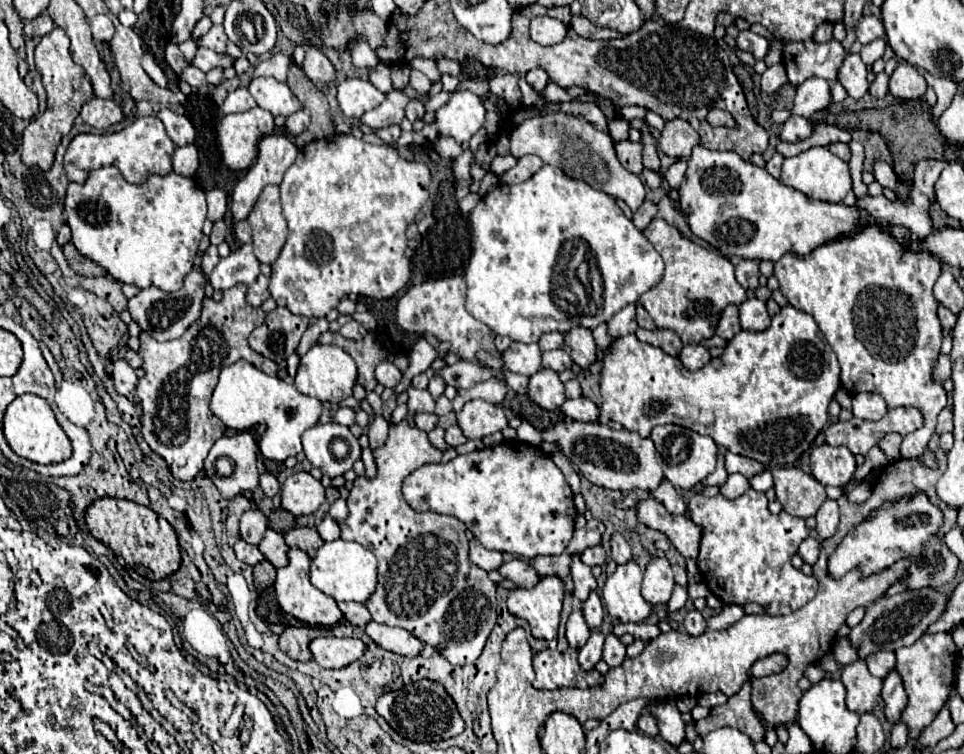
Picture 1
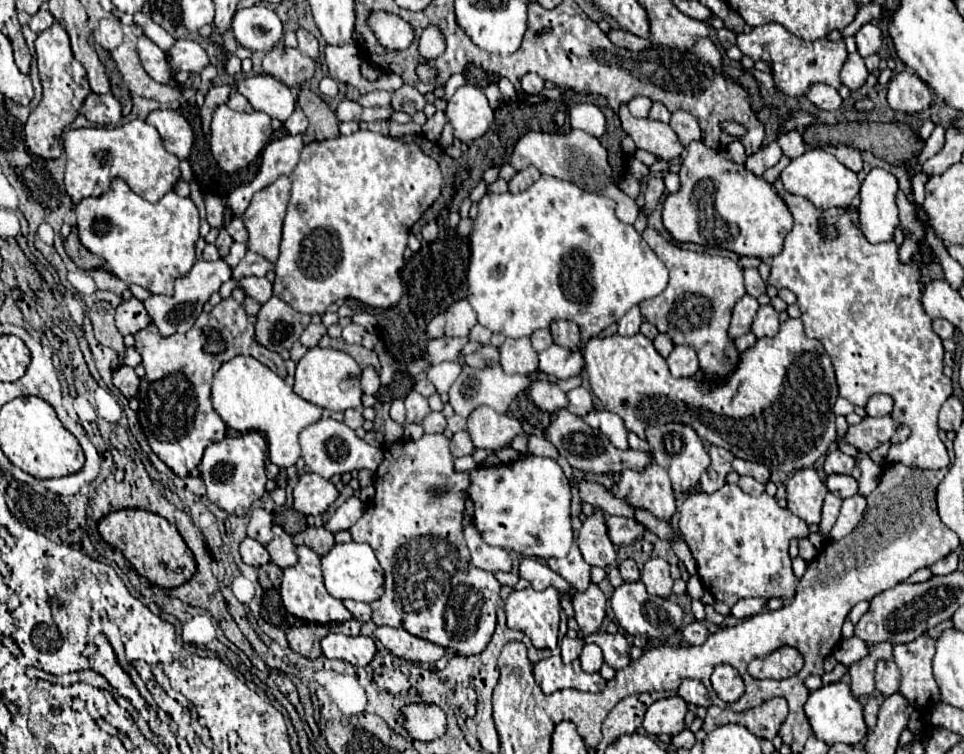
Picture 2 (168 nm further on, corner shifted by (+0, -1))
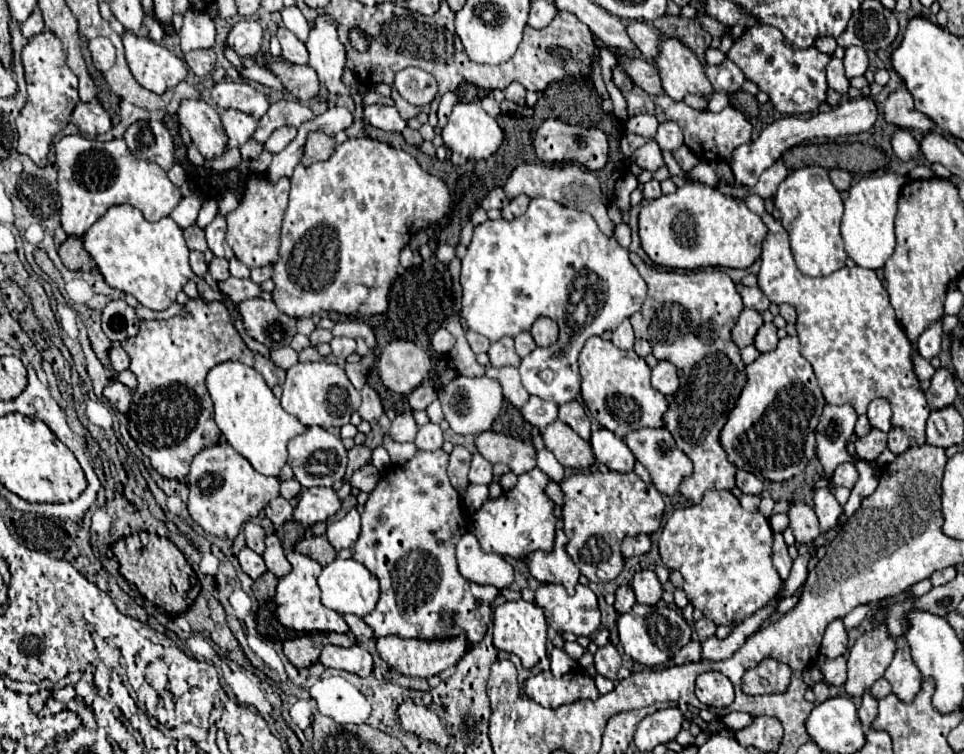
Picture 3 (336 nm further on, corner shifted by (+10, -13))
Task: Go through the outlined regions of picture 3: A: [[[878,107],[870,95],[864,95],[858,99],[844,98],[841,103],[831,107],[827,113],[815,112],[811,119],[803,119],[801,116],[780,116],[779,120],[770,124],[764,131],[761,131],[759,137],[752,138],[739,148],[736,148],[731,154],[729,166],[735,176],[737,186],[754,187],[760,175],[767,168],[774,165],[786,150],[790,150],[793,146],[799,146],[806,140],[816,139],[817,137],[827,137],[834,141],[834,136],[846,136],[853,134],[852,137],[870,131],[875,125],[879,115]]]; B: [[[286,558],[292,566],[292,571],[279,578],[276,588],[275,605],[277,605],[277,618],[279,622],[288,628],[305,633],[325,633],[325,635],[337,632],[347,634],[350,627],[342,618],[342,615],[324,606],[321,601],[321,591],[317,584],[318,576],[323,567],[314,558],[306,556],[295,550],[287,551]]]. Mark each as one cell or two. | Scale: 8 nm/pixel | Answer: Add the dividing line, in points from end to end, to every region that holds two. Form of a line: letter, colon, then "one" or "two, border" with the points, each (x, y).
A: one
B: one

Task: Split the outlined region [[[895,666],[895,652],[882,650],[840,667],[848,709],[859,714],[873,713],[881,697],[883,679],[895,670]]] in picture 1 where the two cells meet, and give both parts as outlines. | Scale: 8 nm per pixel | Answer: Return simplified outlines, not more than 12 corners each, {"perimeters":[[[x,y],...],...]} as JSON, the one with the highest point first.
{"perimeters":[[[892,651],[870,653],[863,661],[870,674],[884,679],[895,670]],[[863,659],[841,668],[850,711],[873,713],[883,679]]]}

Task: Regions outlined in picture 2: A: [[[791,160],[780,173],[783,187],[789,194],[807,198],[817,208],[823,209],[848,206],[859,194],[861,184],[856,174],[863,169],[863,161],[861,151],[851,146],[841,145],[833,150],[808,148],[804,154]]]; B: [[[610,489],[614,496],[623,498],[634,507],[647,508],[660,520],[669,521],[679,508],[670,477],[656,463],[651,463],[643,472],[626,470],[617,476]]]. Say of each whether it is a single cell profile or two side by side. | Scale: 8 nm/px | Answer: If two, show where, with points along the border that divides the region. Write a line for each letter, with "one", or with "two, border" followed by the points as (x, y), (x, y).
A: two, border (832, 150), (833, 155), (843, 165), (856, 173)
B: one

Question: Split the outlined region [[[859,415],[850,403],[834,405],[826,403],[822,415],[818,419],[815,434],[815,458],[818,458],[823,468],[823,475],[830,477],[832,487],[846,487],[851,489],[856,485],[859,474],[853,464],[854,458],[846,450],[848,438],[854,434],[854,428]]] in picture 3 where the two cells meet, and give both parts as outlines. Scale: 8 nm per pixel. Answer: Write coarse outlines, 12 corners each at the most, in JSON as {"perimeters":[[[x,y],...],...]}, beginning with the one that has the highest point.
{"perimeters":[[[826,403],[815,434],[825,477],[853,461],[846,450],[859,415],[850,403]],[[853,461],[837,466],[832,487],[851,489],[859,474]]]}

